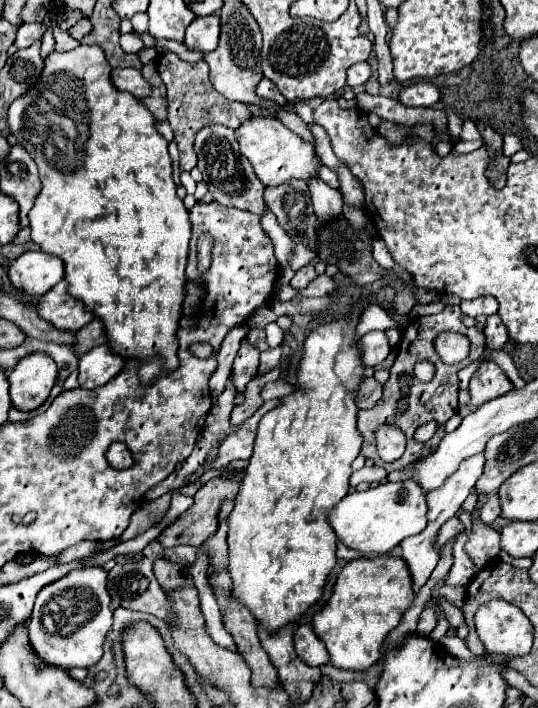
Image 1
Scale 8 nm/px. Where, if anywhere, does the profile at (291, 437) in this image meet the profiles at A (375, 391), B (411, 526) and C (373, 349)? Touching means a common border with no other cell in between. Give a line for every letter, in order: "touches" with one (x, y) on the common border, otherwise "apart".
A: touches (354, 395)
B: touches (329, 521)
C: touches (359, 355)

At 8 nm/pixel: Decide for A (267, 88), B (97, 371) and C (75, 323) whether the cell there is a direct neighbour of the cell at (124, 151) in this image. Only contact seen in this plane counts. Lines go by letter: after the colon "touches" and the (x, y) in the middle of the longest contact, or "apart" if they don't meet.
A: apart
B: touches (115, 352)
C: touches (77, 299)

